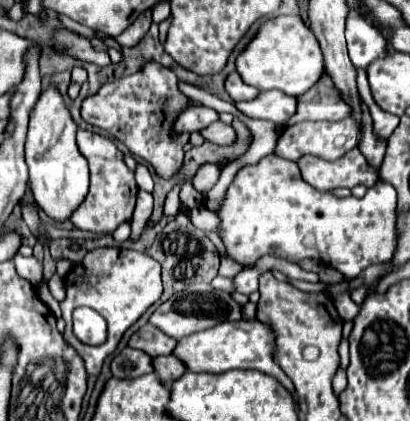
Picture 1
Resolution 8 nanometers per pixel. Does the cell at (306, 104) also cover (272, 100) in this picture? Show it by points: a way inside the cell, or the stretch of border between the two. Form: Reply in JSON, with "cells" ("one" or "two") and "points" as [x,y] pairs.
{"cells":"two","points":[[283,127],[284,124],[289,120],[289,117],[292,117],[295,114],[297,108],[296,96]]}

